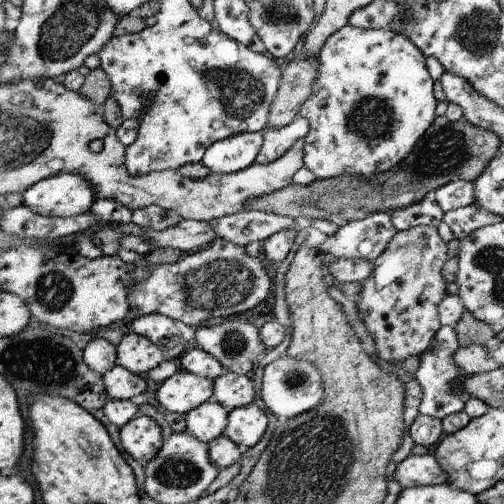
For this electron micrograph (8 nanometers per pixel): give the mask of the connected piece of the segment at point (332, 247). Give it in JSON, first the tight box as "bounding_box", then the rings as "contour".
{"bounding_box":[316,212,397,262],"contour":[[[377,212],[368,215],[365,219],[348,221],[347,224],[335,230],[333,235],[328,235],[328,238],[320,243],[316,249],[321,253],[334,254],[337,259],[344,257],[347,259],[366,259],[372,262],[385,251],[390,239],[396,233],[397,230],[392,224],[391,216],[385,212]]]}

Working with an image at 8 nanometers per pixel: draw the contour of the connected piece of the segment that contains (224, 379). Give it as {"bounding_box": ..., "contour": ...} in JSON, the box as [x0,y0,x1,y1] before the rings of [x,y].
{"bounding_box":[212,371,254,412],"contour":[[[225,371],[214,380],[212,400],[218,401],[232,412],[235,408],[245,407],[254,400],[254,384],[248,375]]]}

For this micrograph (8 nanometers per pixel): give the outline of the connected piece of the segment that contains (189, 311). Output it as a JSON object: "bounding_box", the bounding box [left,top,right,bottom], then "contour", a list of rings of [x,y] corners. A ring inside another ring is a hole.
{"bounding_box":[125,237,270,326],"contour":[[[220,237],[204,249],[182,255],[175,263],[149,267],[153,270],[151,276],[129,288],[130,310],[125,321],[160,313],[188,326],[204,326],[210,318],[228,318],[258,306],[270,292],[262,262],[250,258],[242,245]]]}

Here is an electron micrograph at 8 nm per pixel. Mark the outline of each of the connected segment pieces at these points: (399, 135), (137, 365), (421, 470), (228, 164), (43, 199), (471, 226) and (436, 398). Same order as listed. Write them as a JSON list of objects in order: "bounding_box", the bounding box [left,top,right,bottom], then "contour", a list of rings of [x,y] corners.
[{"bounding_box":[298,24,437,179],"contour":[[[348,24],[325,40],[317,59],[320,68],[314,90],[298,114],[309,124],[304,138],[305,167],[318,179],[342,175],[377,177],[378,170],[396,168],[424,138],[436,118],[437,98],[421,49],[409,37],[392,29],[363,29]]]},{"bounding_box":[117,330,165,375],"contour":[[[127,330],[117,346],[117,363],[137,375],[165,361],[165,353],[157,344],[134,331]]]},{"bounding_box":[395,455,448,489],"contour":[[[412,455],[397,464],[395,478],[401,489],[424,485],[439,485],[446,483],[448,474],[438,464],[436,456]]]},{"bounding_box":[201,133,264,173],"contour":[[[238,133],[229,139],[216,141],[206,149],[201,160],[212,173],[237,173],[252,166],[264,144],[264,133]]]},{"bounding_box":[23,173,96,217],"contour":[[[58,173],[23,192],[23,204],[42,216],[66,217],[90,212],[96,202],[92,184],[78,173]]]},{"bounding_box":[443,205,503,240],"contour":[[[468,205],[459,209],[445,212],[443,221],[453,232],[453,238],[462,240],[479,228],[496,224],[503,218],[487,212],[478,205]]]},{"bounding_box":[414,325,465,420],"contour":[[[441,325],[434,339],[434,346],[429,347],[419,357],[421,360],[414,376],[423,390],[419,412],[442,420],[445,416],[460,412],[465,405],[461,384],[465,378],[463,371],[454,364],[453,354],[458,350],[459,342],[454,326]]]}]

